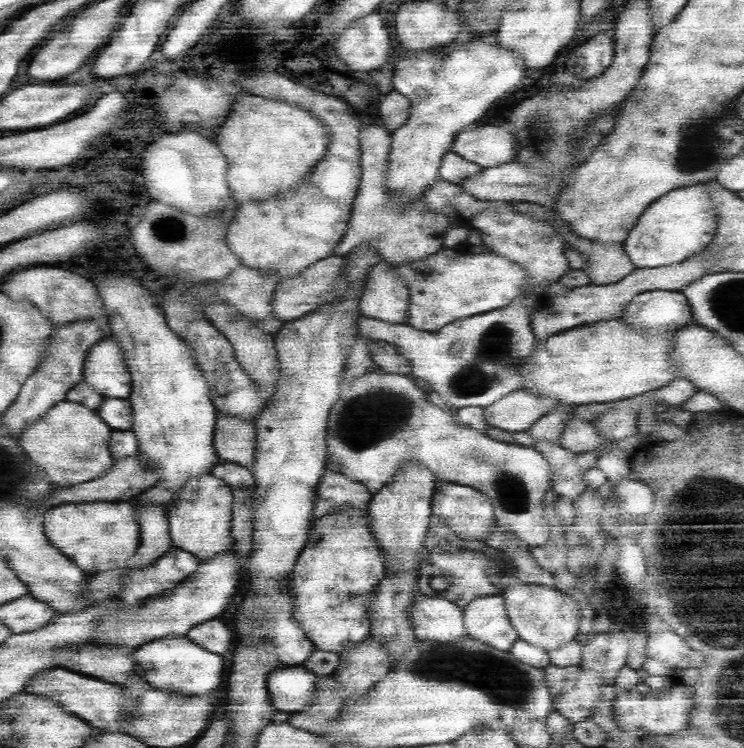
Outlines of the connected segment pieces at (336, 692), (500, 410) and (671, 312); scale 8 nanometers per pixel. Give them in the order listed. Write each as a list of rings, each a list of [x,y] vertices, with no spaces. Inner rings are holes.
[[[322,676],[312,706],[302,714],[292,714],[288,724],[296,730],[304,728],[304,732],[314,730],[314,726],[318,728],[322,720],[334,720],[338,716],[338,712],[342,710],[342,698],[344,694],[340,690],[340,684],[336,684],[332,676]]]
[[[518,388],[516,392],[500,398],[498,402],[494,402],[490,408],[486,408],[486,420],[488,420],[488,426],[498,426],[502,430],[508,430],[508,432],[528,432],[528,428],[538,422],[542,416],[554,412],[554,410],[560,410],[564,406],[570,406],[570,404],[564,404],[560,400],[552,400],[548,396],[538,396],[534,392],[528,392],[524,388]]]
[[[654,290],[634,296],[622,318],[640,336],[674,336],[694,314],[686,294]]]

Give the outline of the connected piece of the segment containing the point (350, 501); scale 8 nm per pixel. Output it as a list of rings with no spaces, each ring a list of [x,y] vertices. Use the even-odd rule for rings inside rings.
[[[324,472],[320,484],[316,486],[316,502],[312,506],[312,514],[316,518],[330,516],[334,508],[342,506],[352,506],[352,508],[362,508],[362,504],[370,504],[374,498],[374,492],[364,488],[358,480],[352,480],[346,474],[338,472]]]

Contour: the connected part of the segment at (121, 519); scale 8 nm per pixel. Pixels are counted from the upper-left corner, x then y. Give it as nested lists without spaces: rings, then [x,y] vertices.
[[[78,502],[78,504],[60,504],[46,512],[44,530],[48,540],[60,548],[74,564],[78,564],[88,574],[110,572],[116,568],[126,568],[132,554],[136,554],[142,544],[140,524],[132,520],[134,508],[126,502]]]

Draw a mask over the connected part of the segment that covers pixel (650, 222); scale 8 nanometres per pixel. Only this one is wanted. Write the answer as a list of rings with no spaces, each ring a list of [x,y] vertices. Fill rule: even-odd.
[[[706,186],[678,188],[650,204],[650,208],[638,218],[636,226],[626,238],[624,248],[626,256],[638,270],[656,266],[666,268],[668,264],[684,262],[686,258],[706,250],[714,242],[716,230],[718,230],[718,206],[714,206],[710,190],[706,190]]]

